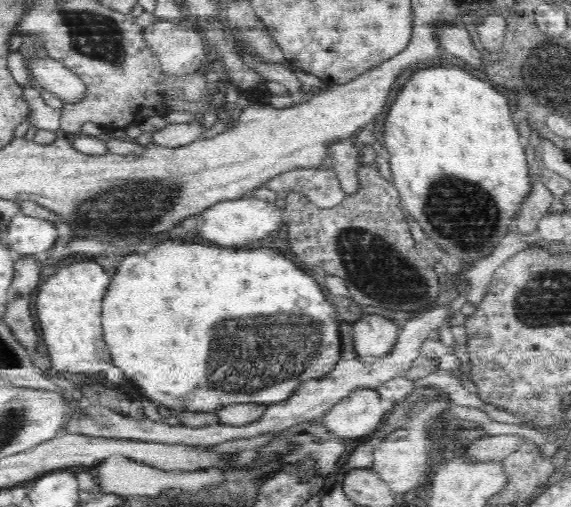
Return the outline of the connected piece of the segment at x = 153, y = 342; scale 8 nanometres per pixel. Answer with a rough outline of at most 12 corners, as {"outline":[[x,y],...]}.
{"outline":[[172,239],[102,301],[114,365],[173,411],[276,404],[341,359],[272,249]]}

